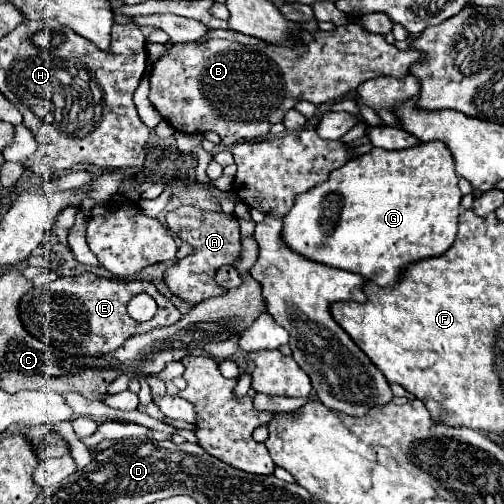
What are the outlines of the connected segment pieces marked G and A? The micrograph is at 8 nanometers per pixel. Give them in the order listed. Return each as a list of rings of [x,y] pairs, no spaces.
[[[423,143],[423,147],[411,147],[403,151],[373,149],[341,169],[331,171],[325,183],[319,183],[311,191],[299,195],[291,211],[283,217],[283,243],[305,259],[353,271],[379,287],[393,287],[401,281],[403,271],[423,259],[443,255],[457,237],[457,217],[463,193],[459,191],[459,177],[455,175],[455,163],[451,151],[439,143]]]
[[[179,207],[167,213],[167,229],[183,243],[189,243],[193,247],[193,253],[189,257],[181,259],[179,263],[167,269],[165,273],[167,287],[189,303],[199,303],[223,295],[225,289],[217,287],[215,273],[219,267],[233,265],[241,259],[241,233],[237,219],[233,215],[203,211],[199,207]]]

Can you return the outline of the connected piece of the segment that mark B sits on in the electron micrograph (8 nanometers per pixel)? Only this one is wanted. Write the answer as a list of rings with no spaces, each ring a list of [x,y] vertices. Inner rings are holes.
[[[357,23],[335,27],[333,31],[303,31],[303,47],[277,47],[251,35],[243,35],[231,29],[215,29],[215,39],[203,39],[195,43],[171,45],[171,49],[153,63],[149,77],[151,93],[149,101],[163,115],[171,127],[183,133],[207,133],[215,131],[223,145],[235,145],[245,141],[259,141],[269,135],[269,129],[283,119],[283,115],[299,101],[311,101],[315,105],[337,101],[351,95],[361,83],[375,77],[403,79],[409,75],[411,65],[419,63],[425,53],[419,49],[399,51],[389,45],[383,35],[371,35]]]

